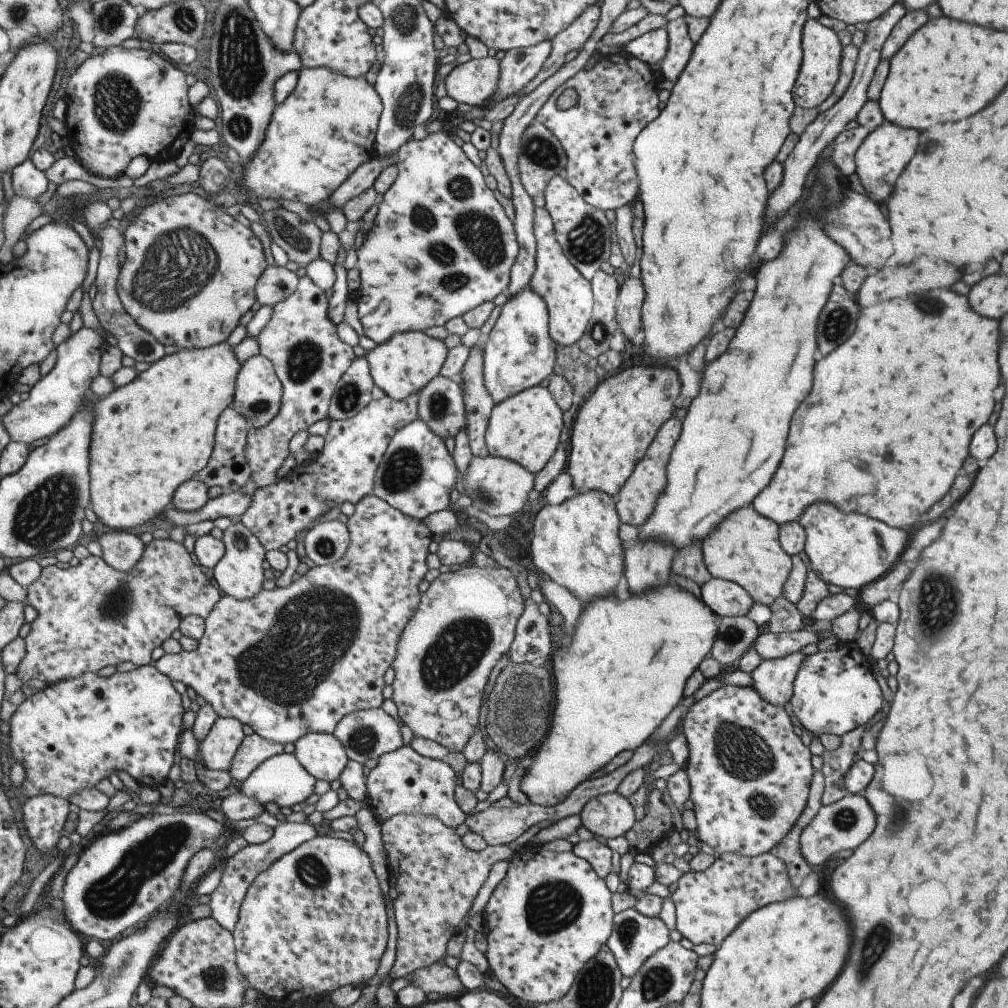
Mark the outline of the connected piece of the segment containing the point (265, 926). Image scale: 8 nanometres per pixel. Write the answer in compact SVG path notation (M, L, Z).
M317 835L308 842L303 842L292 852L281 856L275 860L264 872L254 878L250 884L246 896L242 901L239 917L233 930L233 941L235 944L235 963L240 974L244 975L247 986L254 988L256 992L272 998L274 1002L283 1002L286 1007L292 1006L297 1001L304 1001L314 996L322 996L323 992L333 993L338 990L338 986L366 984L377 973L380 959L383 957L389 939L387 904L384 902L385 896L378 885L378 880L372 870L368 854L356 846L354 842L330 835Z

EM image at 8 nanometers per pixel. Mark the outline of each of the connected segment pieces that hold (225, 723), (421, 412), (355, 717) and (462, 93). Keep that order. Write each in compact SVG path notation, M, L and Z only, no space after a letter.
M218 717L201 742L202 764L210 770L229 770L232 759L245 737L242 723L232 717Z
M439 374L418 393L417 418L437 437L445 440L463 432L467 418L457 380Z
M364 709L346 715L336 725L333 735L344 745L349 759L358 761L361 765L380 755L395 751L404 745L401 727L395 718L383 709Z
M494 56L459 64L445 80L447 95L482 110L497 91L500 71L501 62Z

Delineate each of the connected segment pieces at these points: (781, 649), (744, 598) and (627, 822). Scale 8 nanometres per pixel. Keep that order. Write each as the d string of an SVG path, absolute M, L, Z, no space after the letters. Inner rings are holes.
M809 627L780 634L770 633L764 629L752 647L756 649L762 660L770 660L800 651L804 646L819 641L819 634Z
M712 577L700 587L701 599L723 617L743 617L755 603L748 591L736 582Z
M616 791L591 798L579 815L584 828L607 839L624 836L637 821L628 799Z

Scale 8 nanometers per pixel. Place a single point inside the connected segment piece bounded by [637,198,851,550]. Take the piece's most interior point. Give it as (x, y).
(732, 440)

